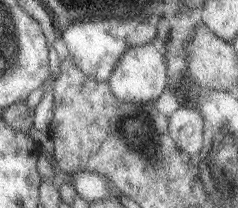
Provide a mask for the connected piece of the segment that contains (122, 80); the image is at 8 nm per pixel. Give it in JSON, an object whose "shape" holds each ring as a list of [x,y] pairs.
{"shape":[[[152,43],[131,46],[119,57],[111,77],[106,82],[116,99],[121,102],[155,102],[167,86],[166,60]]]}

